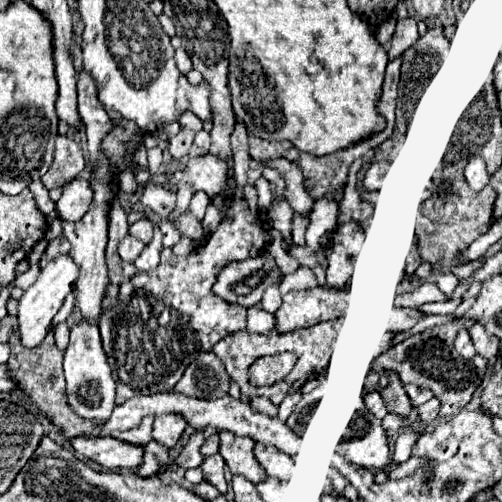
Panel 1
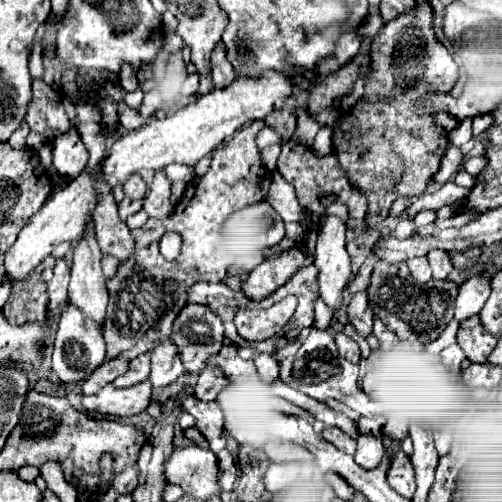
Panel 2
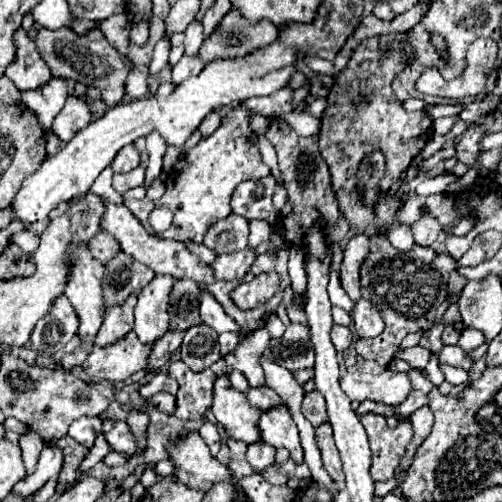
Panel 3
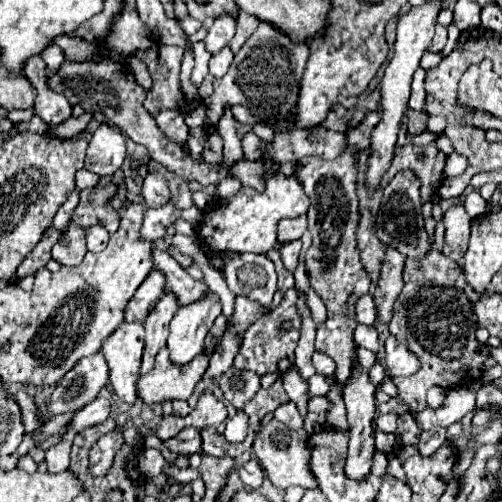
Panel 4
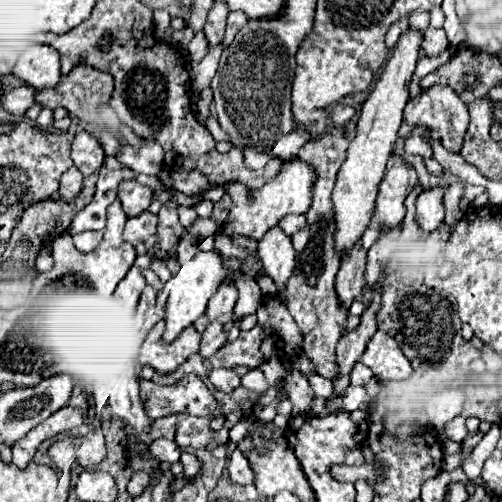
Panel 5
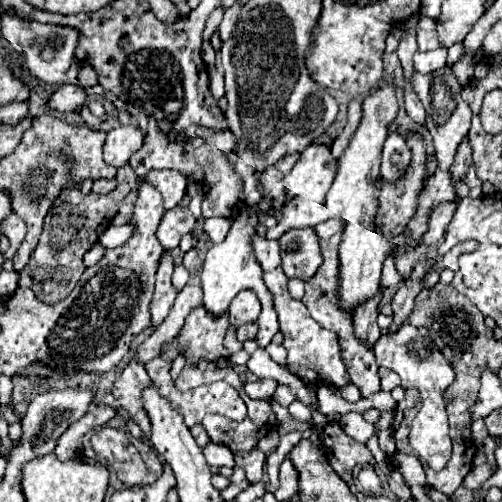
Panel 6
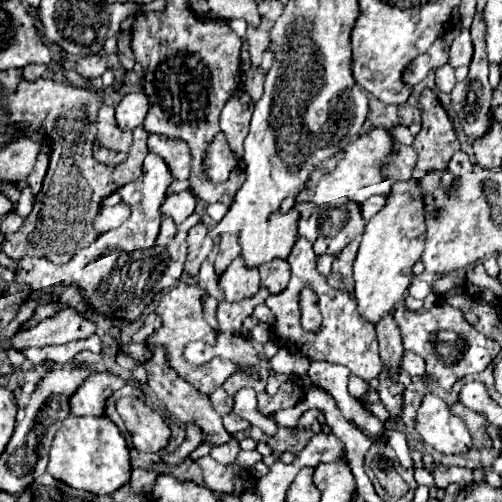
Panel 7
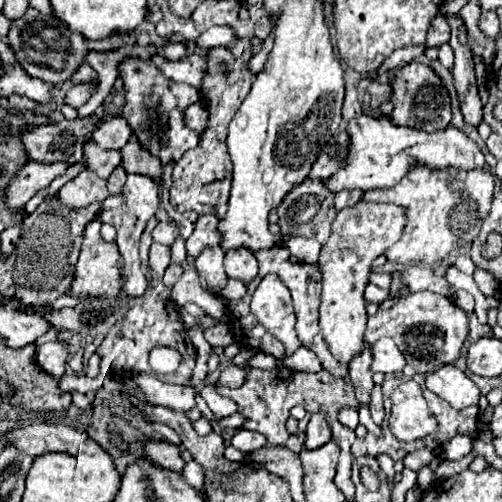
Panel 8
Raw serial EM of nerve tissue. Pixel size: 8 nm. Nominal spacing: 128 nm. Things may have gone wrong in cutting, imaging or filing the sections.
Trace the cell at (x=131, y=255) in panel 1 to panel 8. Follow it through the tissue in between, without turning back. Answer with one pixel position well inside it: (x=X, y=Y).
(x=167, y=233)

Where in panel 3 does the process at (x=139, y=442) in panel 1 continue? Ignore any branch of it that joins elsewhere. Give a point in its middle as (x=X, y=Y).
(x=119, y=322)

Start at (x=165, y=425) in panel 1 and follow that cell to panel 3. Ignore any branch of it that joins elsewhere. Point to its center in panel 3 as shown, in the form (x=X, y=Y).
(x=152, y=308)

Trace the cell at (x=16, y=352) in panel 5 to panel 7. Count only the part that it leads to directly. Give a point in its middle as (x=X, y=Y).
(x=121, y=284)

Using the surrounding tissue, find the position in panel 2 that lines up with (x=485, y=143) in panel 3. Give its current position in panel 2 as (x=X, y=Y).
(x=494, y=156)

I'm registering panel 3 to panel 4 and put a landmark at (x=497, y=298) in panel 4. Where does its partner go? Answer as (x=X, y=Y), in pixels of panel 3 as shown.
(x=467, y=264)

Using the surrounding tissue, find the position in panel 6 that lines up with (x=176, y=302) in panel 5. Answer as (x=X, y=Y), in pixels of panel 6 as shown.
(x=202, y=315)

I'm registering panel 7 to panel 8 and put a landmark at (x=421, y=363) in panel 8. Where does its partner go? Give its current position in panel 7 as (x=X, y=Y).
(x=448, y=372)

